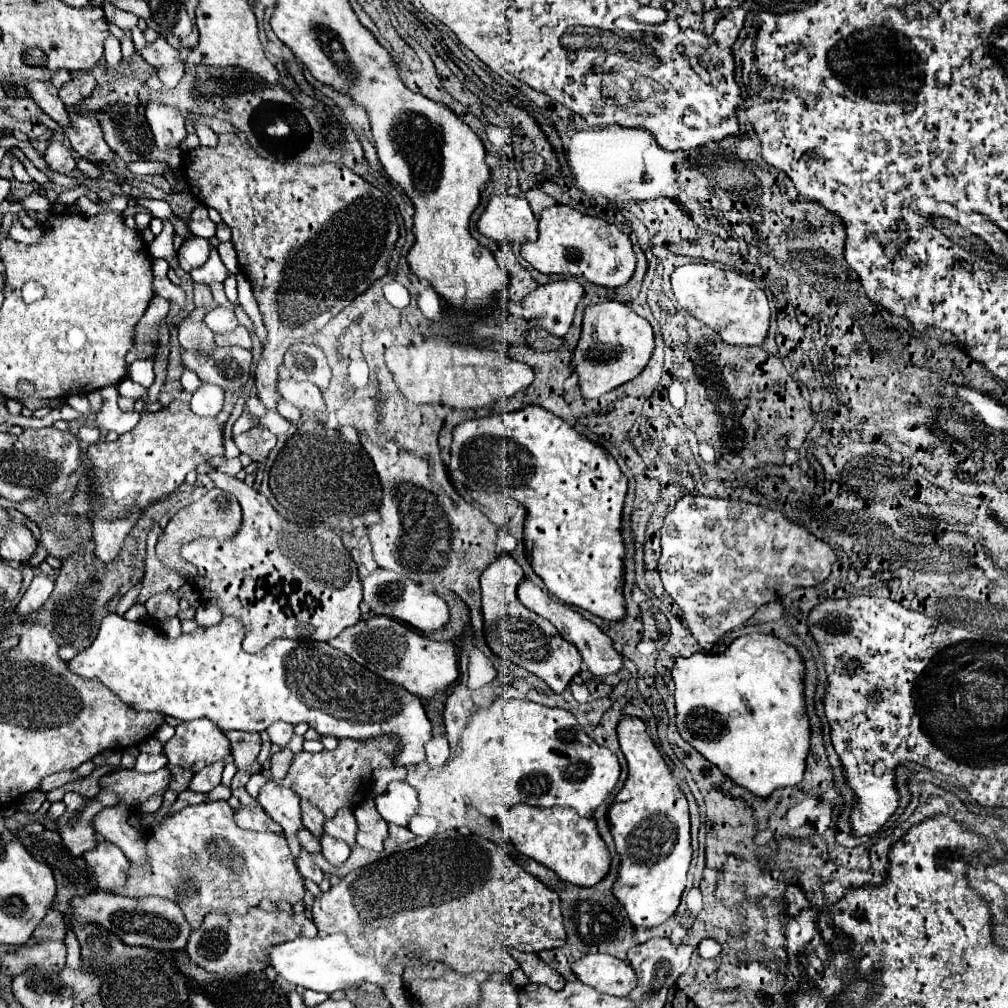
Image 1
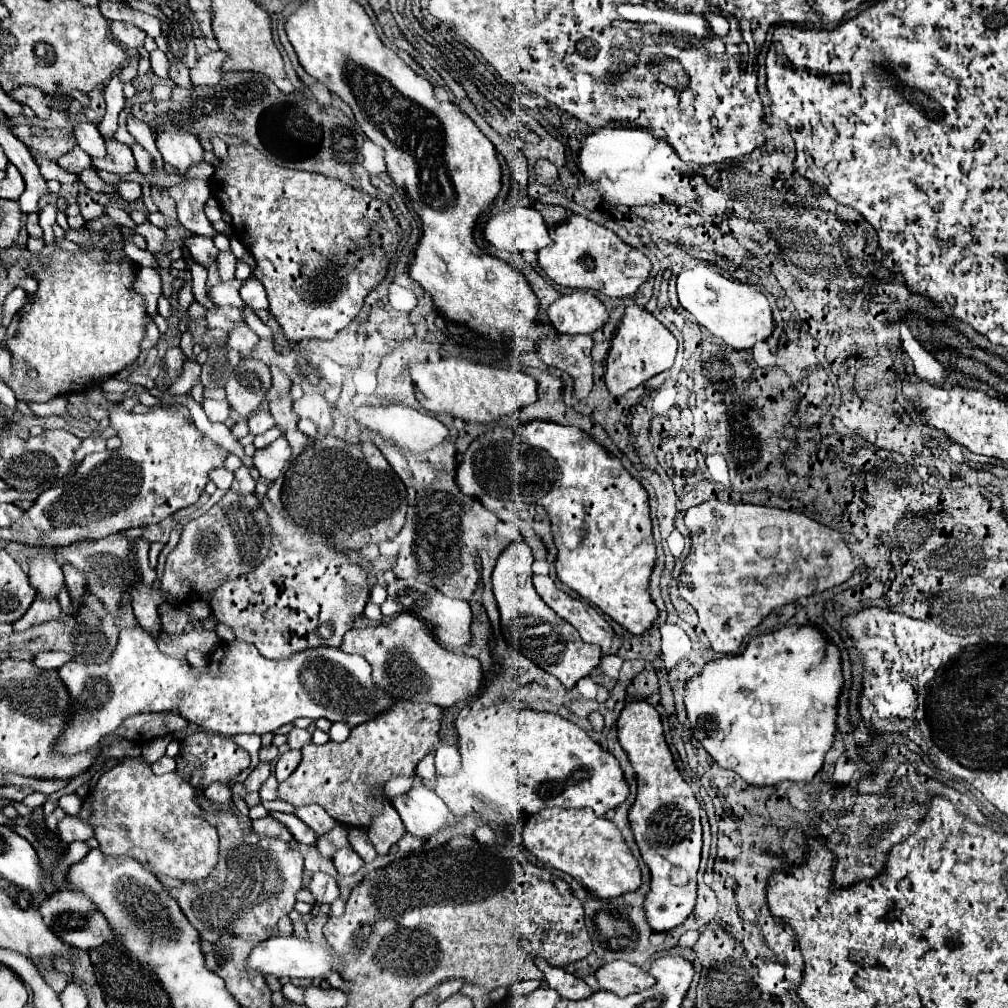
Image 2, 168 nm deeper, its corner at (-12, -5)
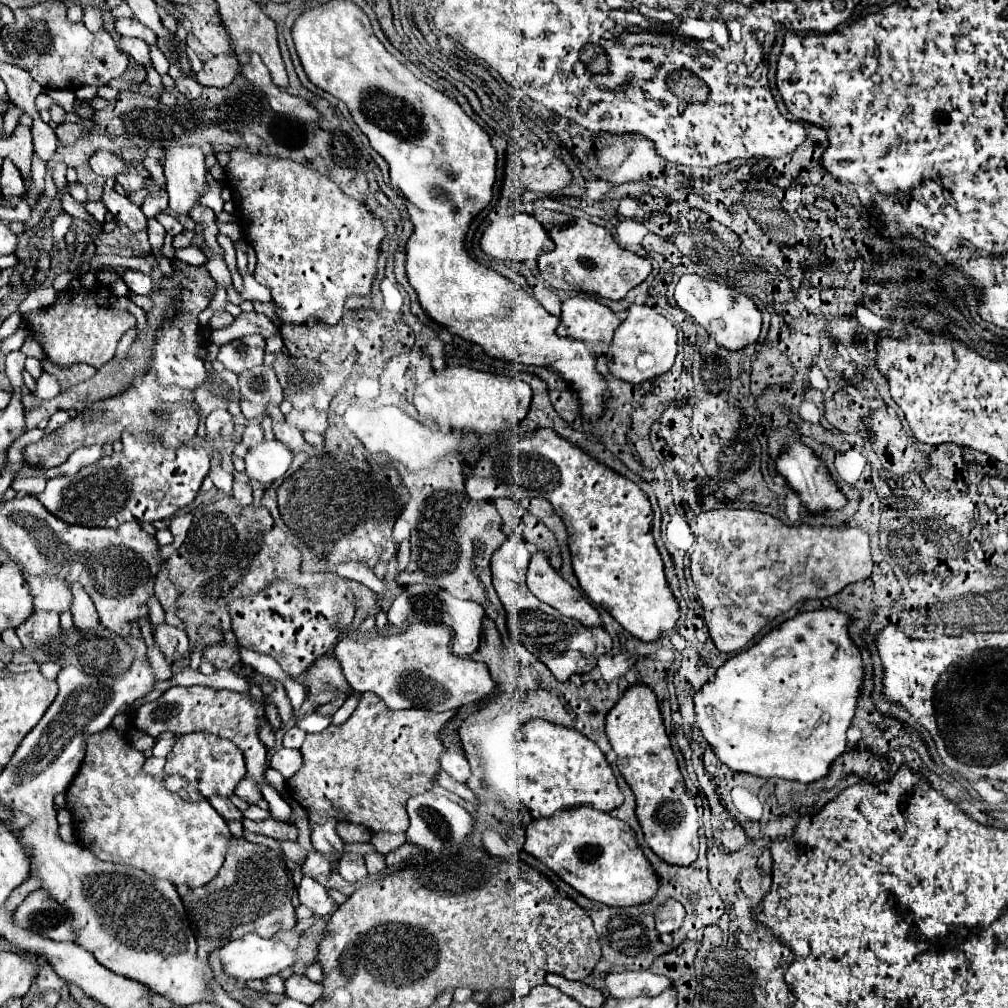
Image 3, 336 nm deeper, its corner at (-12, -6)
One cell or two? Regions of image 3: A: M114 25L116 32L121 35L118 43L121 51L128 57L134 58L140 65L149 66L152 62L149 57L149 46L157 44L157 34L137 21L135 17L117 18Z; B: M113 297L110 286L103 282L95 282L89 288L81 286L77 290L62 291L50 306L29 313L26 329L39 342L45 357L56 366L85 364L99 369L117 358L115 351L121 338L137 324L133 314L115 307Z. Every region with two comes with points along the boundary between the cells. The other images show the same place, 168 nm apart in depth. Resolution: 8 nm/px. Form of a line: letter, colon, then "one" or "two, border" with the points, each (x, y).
A: two, border (121, 36), (139, 37), (149, 45)
B: one

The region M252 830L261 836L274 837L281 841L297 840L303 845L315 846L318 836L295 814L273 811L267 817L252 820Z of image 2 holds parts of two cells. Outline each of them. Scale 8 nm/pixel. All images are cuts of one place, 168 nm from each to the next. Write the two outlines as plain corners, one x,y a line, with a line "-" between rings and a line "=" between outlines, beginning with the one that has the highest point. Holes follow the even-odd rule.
273,811
270,813
271,817
277,819
291,835
293,835
294,840
303,845
315,846
318,836
314,833
313,829
308,827
306,823
303,823
299,817
295,814
287,814
279,811
=
267,815
260,819
252,820
252,830
261,836
274,837
281,841
291,842
294,840
293,835
277,819

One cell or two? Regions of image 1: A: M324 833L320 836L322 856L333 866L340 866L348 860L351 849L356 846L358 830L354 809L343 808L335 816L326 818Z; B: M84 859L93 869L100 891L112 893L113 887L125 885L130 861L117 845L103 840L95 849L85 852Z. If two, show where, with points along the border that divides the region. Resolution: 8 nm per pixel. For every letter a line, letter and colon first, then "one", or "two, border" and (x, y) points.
A: two, border (324, 833), (345, 841), (352, 848)
B: one

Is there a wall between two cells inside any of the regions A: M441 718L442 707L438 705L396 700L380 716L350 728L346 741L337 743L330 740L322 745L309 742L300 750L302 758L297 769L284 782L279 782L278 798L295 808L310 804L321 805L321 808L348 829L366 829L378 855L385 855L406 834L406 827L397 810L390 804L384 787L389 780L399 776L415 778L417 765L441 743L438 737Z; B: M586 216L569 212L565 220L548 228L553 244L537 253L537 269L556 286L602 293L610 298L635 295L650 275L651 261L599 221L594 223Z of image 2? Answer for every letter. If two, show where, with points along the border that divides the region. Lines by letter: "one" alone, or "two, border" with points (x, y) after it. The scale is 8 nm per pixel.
A: two, border (389, 804), (387, 803), (365, 828)
B: one

